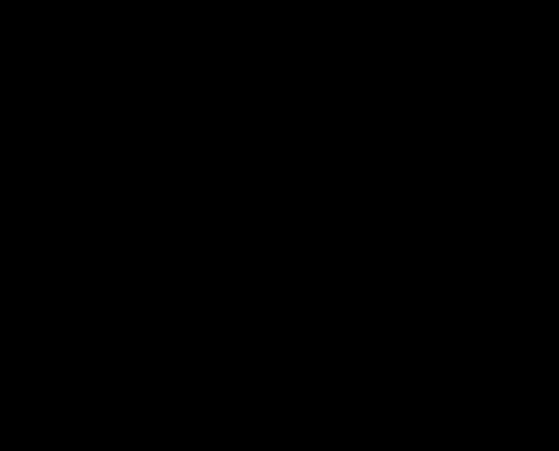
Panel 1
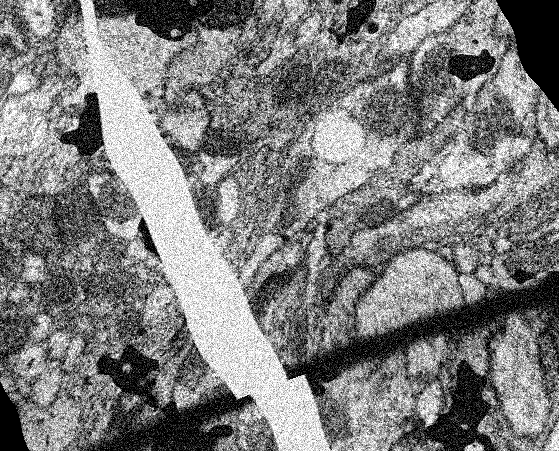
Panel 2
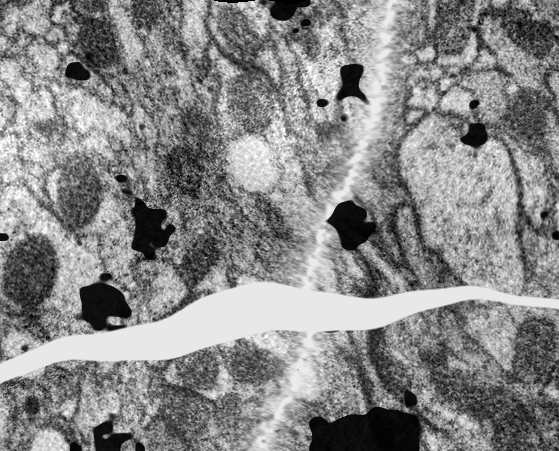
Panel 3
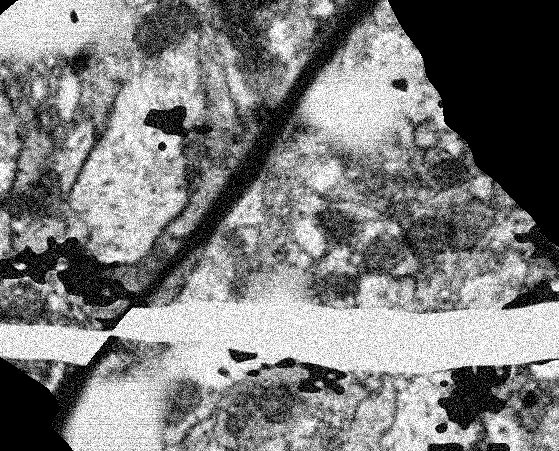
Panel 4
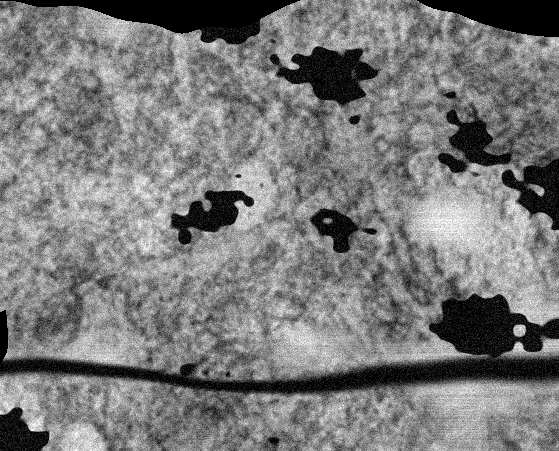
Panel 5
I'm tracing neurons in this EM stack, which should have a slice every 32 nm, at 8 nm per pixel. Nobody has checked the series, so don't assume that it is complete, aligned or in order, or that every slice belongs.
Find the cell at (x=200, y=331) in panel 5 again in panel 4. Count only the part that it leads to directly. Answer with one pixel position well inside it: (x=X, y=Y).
(x=376, y=292)

